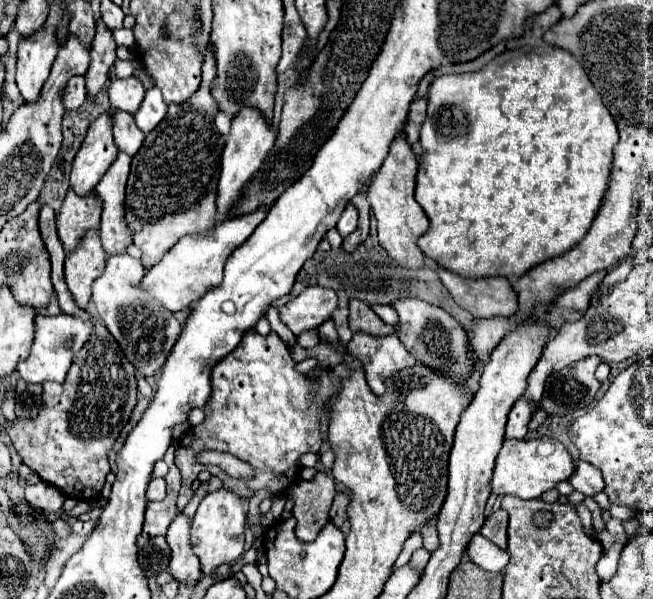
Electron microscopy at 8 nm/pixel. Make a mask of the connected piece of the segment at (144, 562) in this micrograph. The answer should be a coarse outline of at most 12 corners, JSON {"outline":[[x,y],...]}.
{"outline":[[162,535],[142,547],[144,571],[168,569],[170,547]]}

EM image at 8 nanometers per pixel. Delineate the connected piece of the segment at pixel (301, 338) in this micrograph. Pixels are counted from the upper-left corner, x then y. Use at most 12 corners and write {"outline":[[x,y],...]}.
{"outline":[[318,329],[298,335],[302,347],[314,347],[320,343]]}

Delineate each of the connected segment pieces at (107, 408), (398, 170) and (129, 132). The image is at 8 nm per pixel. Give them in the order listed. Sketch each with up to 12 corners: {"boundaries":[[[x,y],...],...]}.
{"boundaries":[[[54,209],[40,231],[60,311],[94,325],[36,419],[6,423],[22,461],[78,501],[100,497],[136,377],[64,281]],[[404,137],[366,189],[378,241],[402,267],[428,217],[414,199],[418,159]],[[114,111],[114,143],[134,157],[144,133],[126,111]]]}

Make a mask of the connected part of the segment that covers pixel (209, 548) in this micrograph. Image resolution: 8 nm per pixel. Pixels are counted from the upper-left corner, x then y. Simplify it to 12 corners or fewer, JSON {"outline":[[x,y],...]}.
{"outline":[[206,495],[190,543],[204,575],[244,553],[238,495]]}

